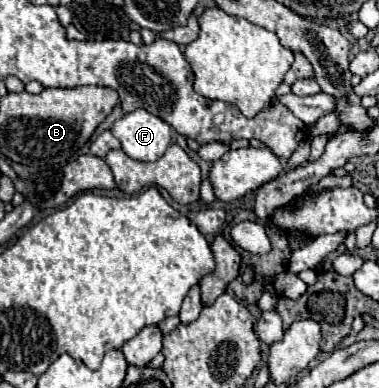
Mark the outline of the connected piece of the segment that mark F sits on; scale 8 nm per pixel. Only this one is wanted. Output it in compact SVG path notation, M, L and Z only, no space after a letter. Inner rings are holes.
M146 109L126 113L110 131L122 143L124 153L136 161L160 159L172 137L172 127Z

